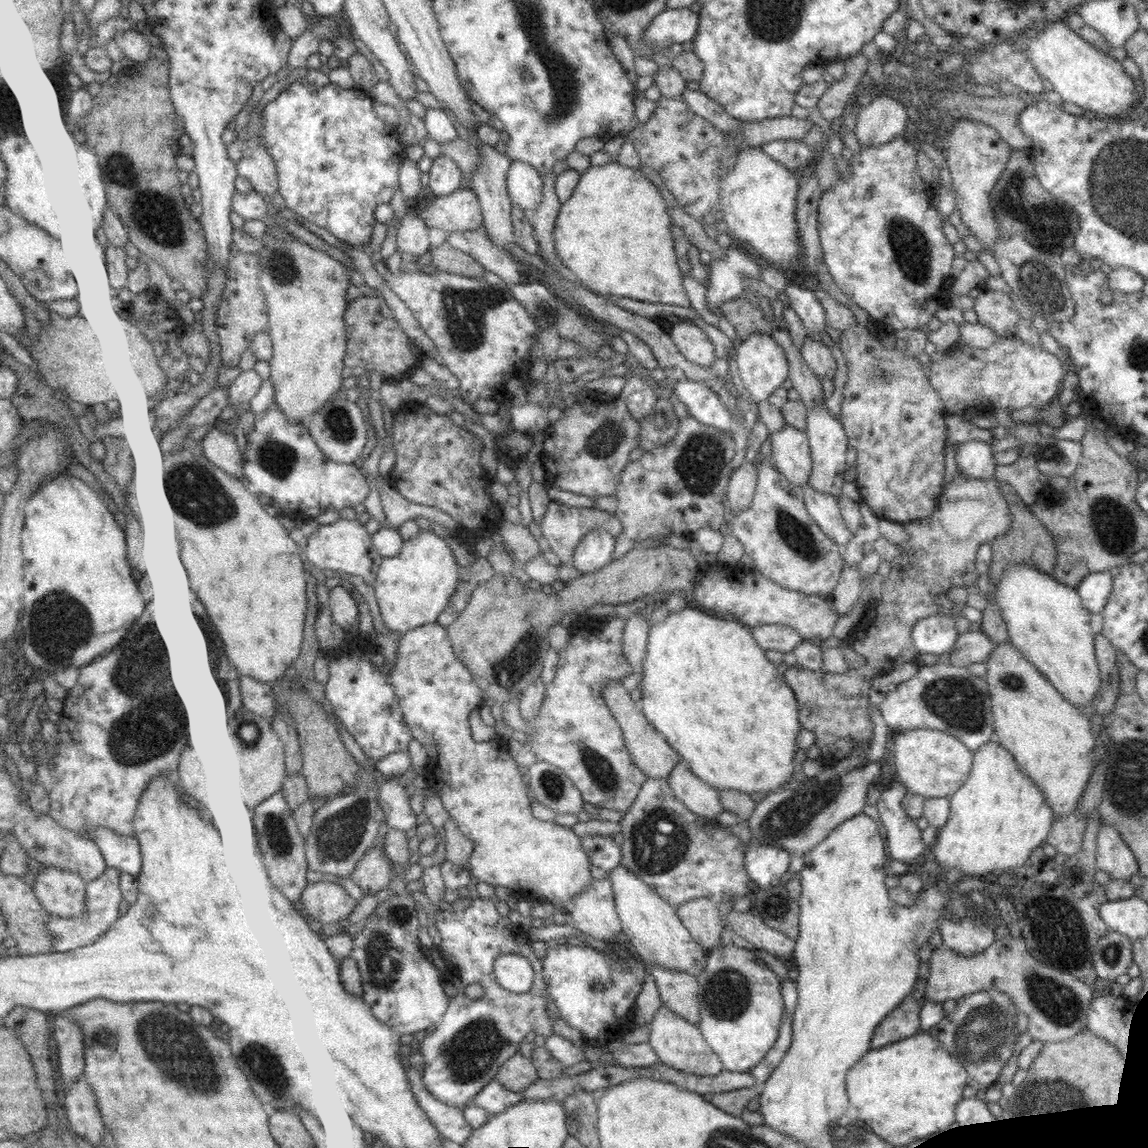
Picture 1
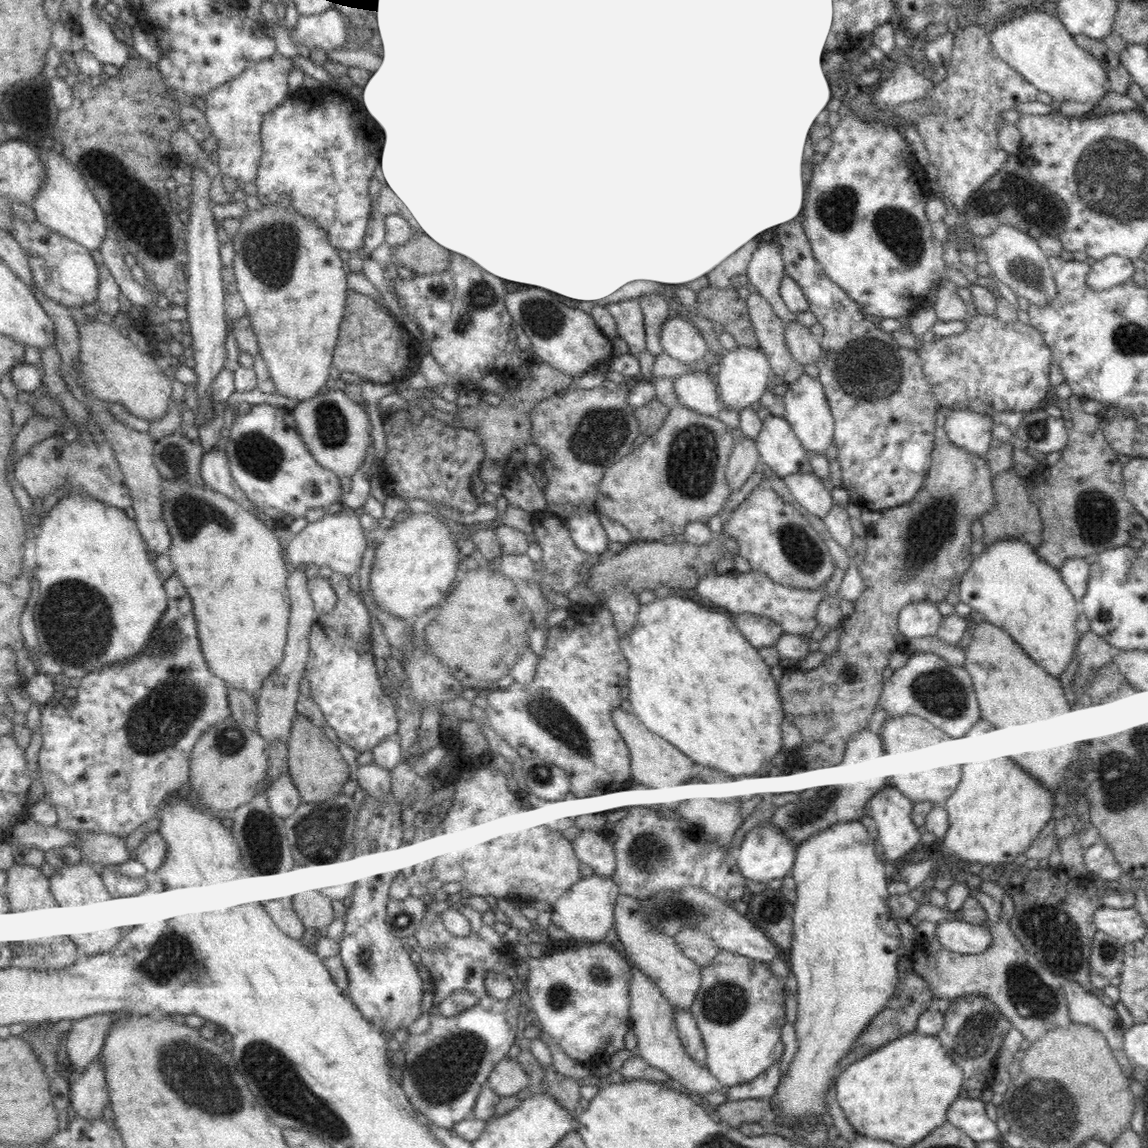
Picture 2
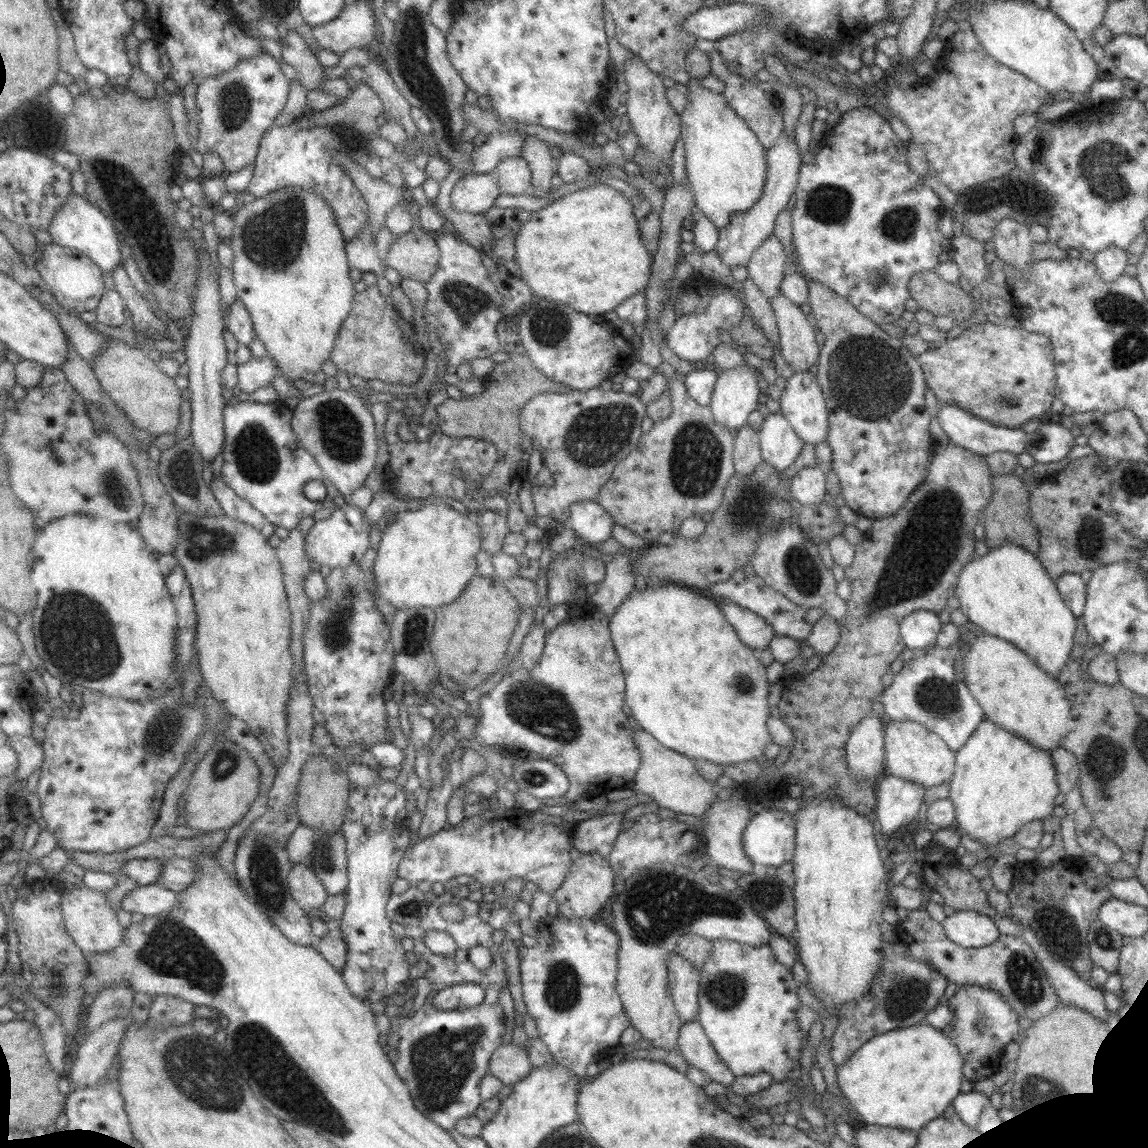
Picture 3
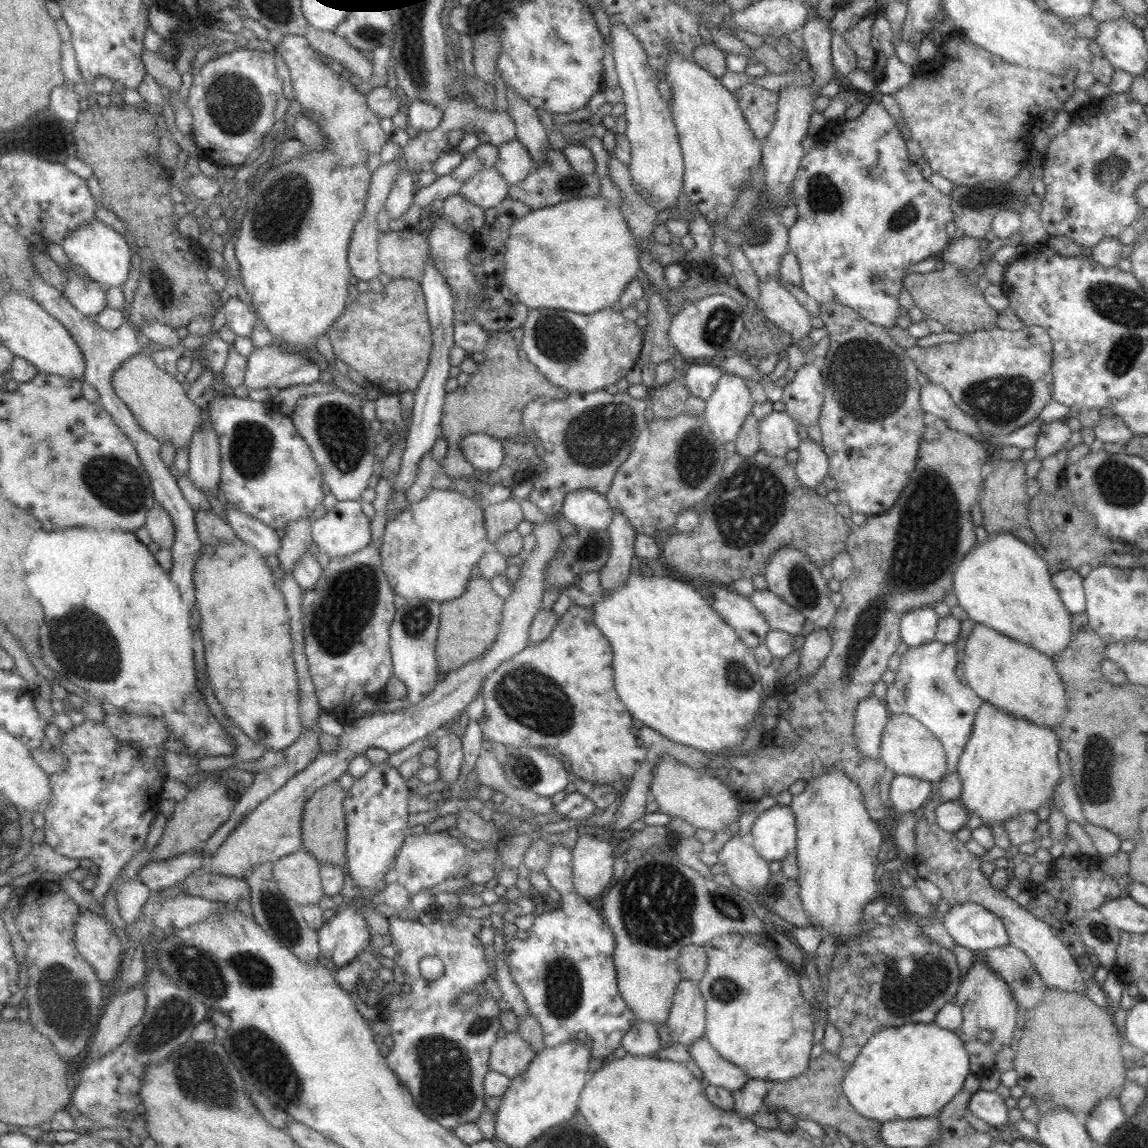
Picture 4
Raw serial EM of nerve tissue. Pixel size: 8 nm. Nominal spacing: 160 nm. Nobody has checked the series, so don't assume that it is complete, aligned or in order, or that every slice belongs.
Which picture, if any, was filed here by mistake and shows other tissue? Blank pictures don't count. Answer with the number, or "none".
none

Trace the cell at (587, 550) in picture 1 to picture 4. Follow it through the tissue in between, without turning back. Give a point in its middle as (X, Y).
(586, 508)

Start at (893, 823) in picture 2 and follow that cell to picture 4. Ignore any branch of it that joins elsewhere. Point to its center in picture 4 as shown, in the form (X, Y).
(906, 794)

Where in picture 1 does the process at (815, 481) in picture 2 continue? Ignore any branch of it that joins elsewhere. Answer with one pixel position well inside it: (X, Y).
(823, 509)

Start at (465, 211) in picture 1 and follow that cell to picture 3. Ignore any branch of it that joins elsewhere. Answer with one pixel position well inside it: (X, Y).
(474, 194)

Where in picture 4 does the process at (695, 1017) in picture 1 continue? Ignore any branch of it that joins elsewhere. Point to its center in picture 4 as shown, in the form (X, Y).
(720, 1073)

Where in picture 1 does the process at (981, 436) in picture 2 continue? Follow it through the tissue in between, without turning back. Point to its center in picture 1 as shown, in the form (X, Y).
(974, 460)

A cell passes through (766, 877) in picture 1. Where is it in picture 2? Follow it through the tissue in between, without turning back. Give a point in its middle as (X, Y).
(765, 854)

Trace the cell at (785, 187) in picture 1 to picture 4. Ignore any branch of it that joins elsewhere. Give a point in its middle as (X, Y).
(719, 153)

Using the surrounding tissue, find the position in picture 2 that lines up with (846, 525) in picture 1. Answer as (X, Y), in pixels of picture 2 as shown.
(837, 519)

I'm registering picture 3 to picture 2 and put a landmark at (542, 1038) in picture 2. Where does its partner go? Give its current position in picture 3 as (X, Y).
(540, 1029)

